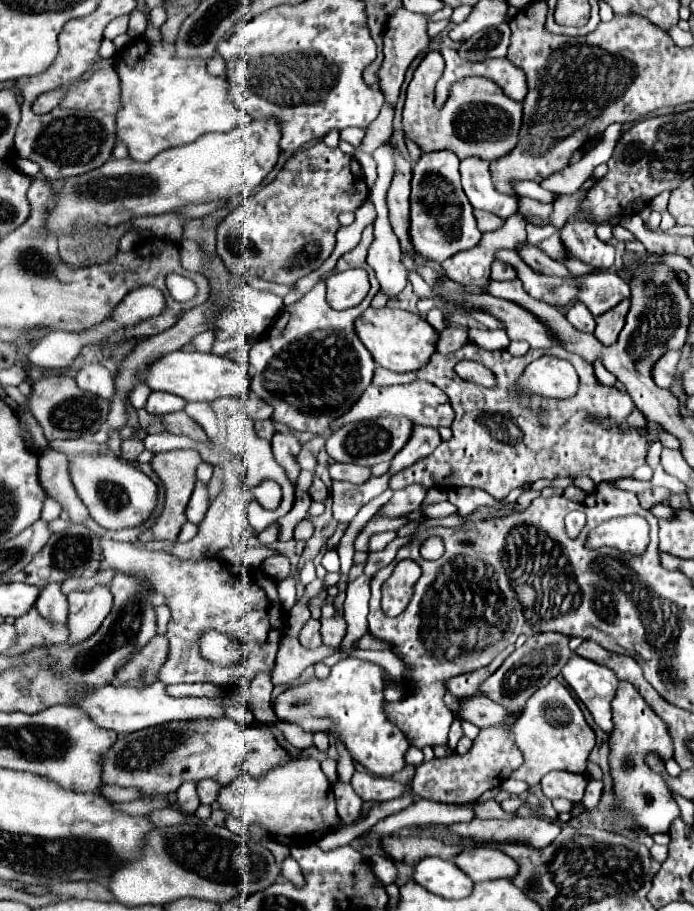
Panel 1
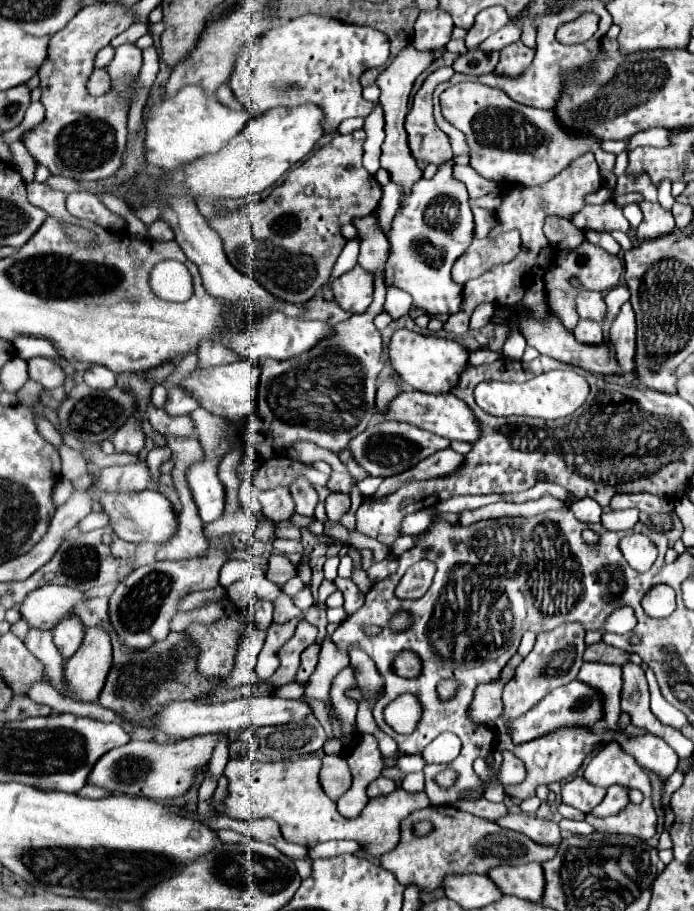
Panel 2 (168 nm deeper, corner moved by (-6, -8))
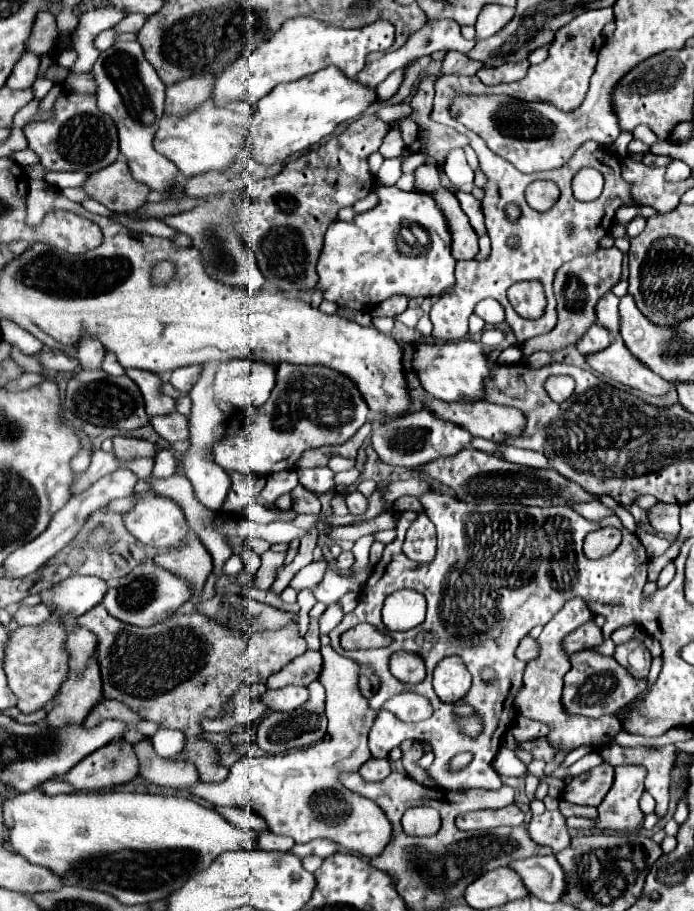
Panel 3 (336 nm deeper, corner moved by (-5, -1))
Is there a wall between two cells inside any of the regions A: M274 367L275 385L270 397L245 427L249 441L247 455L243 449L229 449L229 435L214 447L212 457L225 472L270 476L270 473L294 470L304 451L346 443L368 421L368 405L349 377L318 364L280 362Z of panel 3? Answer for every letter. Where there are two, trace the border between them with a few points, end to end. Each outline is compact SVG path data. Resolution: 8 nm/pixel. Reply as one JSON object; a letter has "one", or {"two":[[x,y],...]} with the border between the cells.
{"A":"one"}

